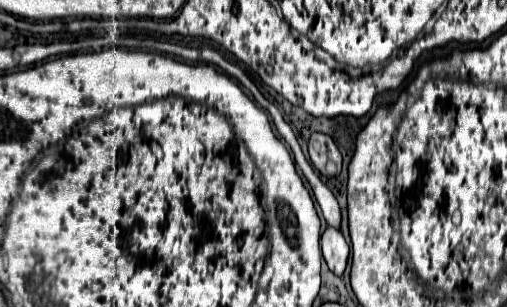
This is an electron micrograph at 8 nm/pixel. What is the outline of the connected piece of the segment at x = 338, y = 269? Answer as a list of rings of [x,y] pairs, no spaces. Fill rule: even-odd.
[[[328,226],[322,234],[322,252],[326,258],[328,268],[334,274],[342,274],[346,270],[346,262],[348,262],[348,254],[350,254],[350,246],[344,240],[344,236],[340,234],[340,230]]]

